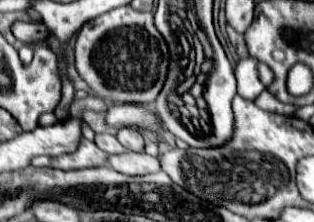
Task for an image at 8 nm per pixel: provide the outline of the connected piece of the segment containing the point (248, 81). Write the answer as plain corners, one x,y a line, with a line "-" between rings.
245,55
239,59
237,67
235,67
235,77
237,77
237,93
245,99
257,99
259,93
265,89
265,85
261,83
259,75
257,75
257,59
253,59
253,55

